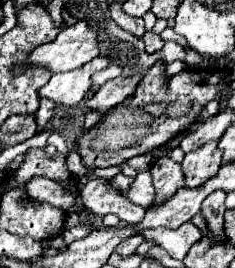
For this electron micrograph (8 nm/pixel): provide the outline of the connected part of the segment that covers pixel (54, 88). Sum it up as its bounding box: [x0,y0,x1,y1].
[39,58,107,106]

